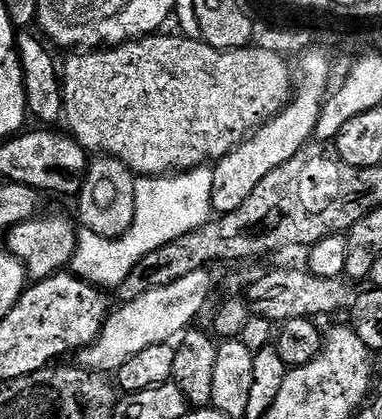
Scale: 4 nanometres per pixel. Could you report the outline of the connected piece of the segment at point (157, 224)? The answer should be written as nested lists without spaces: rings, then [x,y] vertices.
[[[208,166],[194,167],[192,171],[170,173],[156,177],[141,177],[135,185],[135,217],[131,229],[117,239],[99,237],[99,233],[77,231],[77,244],[71,260],[72,274],[84,283],[102,289],[116,289],[155,249],[197,231],[210,222],[214,214],[211,193],[213,173]]]

